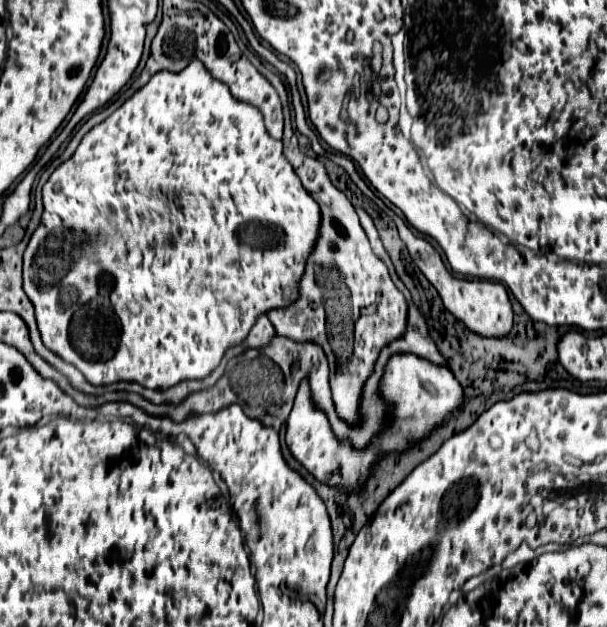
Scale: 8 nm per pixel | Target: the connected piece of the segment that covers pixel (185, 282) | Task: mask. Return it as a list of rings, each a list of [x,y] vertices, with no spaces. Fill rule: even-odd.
[[[191,61],[181,73],[157,73],[131,99],[127,99],[111,117],[95,125],[79,143],[73,157],[61,163],[43,187],[43,217],[35,229],[27,249],[23,267],[23,287],[35,305],[35,315],[43,343],[73,363],[93,385],[115,381],[137,381],[149,389],[167,389],[183,379],[203,379],[221,361],[229,345],[241,343],[253,327],[259,313],[273,307],[283,307],[285,289],[291,289],[291,299],[307,255],[319,235],[319,205],[301,187],[289,161],[283,157],[281,141],[273,141],[265,131],[259,109],[231,97],[229,89],[215,81],[201,61]],[[47,229],[69,229],[59,237],[47,235]]]

